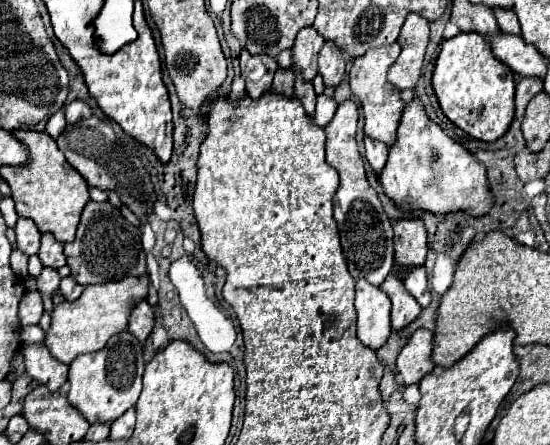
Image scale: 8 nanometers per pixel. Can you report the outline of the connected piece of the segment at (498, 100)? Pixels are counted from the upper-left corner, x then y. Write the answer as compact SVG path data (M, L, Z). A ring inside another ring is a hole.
M460 32L442 42L432 72L432 88L448 120L478 140L498 140L514 118L514 72L492 56L492 48L478 32Z

